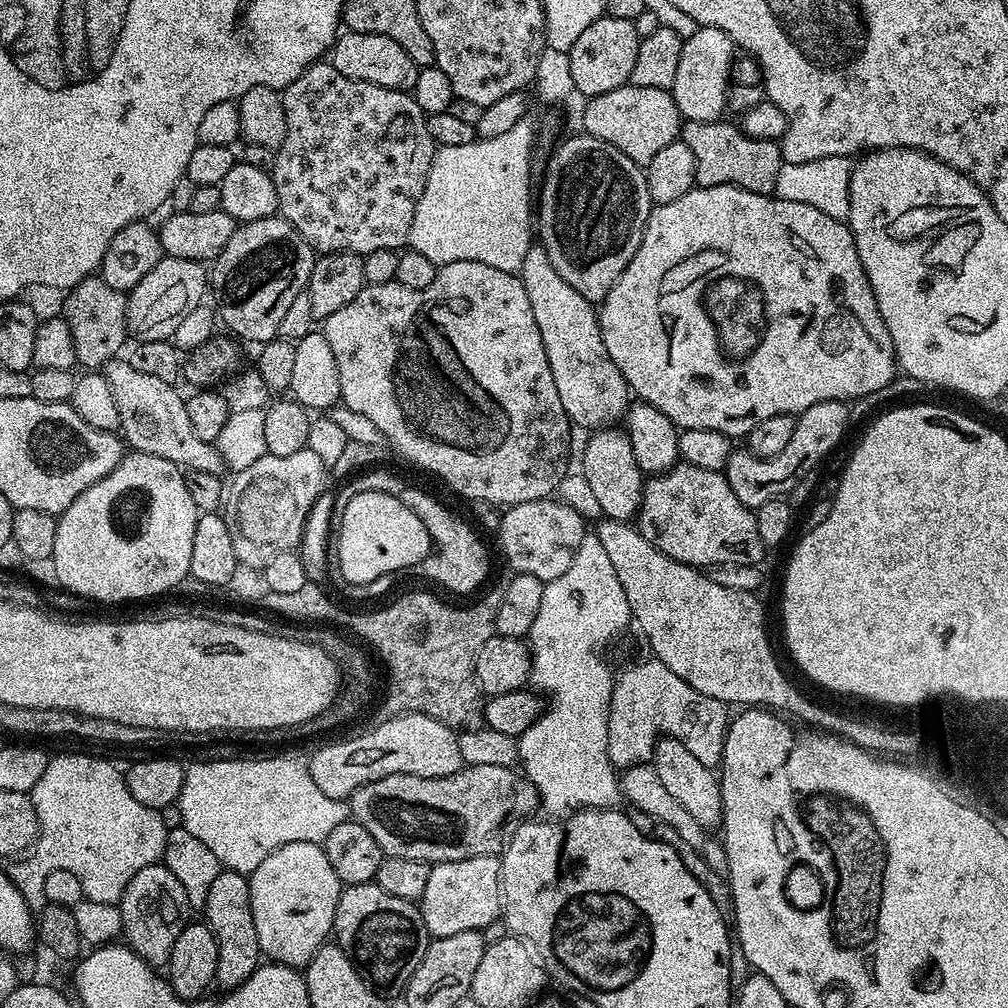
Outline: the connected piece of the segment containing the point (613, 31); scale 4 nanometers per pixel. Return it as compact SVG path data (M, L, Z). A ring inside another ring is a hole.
M601 14L593 24L586 26L586 31L578 37L578 42L574 42L574 46L567 52L573 86L580 96L582 94L584 98L591 98L598 94L606 94L606 90L614 90L628 83L642 39L642 32L636 27L631 20L614 18L607 14Z

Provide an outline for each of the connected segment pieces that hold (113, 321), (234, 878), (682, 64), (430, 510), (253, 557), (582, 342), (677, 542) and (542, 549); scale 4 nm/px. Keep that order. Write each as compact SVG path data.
M99 275L87 276L78 282L67 293L64 300L62 319L70 326L70 334L74 338L76 359L88 370L100 370L110 360L115 360L121 355L120 347L124 340L129 339L128 323L126 322L127 295L114 286L106 286L106 282Z
M220 871L218 878L214 878L214 882L210 886L210 894L206 894L206 902L202 909L202 915L205 916L203 919L218 942L218 966L216 967L215 983L221 984L224 990L234 990L239 984L246 982L250 978L250 974L254 974L254 970L259 968L262 963L258 930L254 926L254 914L248 893L248 882L249 877L243 872Z
M697 27L696 32L684 40L682 58L678 58L678 71L674 74L674 82L670 89L684 120L710 122L711 120L719 120L725 115L730 87L728 75L732 72L732 51L734 51L734 45L731 38L717 28Z
M420 488L399 489L399 498L426 526L434 551L422 561L424 576L452 592L472 592L488 576L488 552L480 536L460 516L455 516L440 500Z
M308 447L298 450L298 454L286 454L285 456L269 456L265 454L262 458L258 458L258 462L254 462L254 466L246 466L246 470L235 473L226 488L226 499L222 505L222 515L226 526L230 530L230 542L234 542L234 554L237 561L242 564L248 564L250 567L263 569L265 564L270 563L275 556L283 552L290 552L300 547L300 541L303 538L303 530L307 524L307 516L311 512L316 500L322 492L325 491L324 472L326 476L326 465L322 462L322 458L318 458L318 454L314 454L314 450Z
M540 242L533 243L532 248L526 250L526 262L522 262L518 275L530 297L530 306L534 309L558 386L558 396L562 398L569 421L573 425L615 425L616 416L623 417L626 412L626 385L622 374L608 358L606 346L600 343L600 322L594 318L593 301L582 298L582 294L578 294L578 290L554 270L554 262L550 262L550 254L546 254Z
M677 462L666 472L653 475L640 497L638 528L651 538L662 554L701 570L715 570L725 564L755 564L766 555L758 538L755 511L738 502L723 471L702 470Z
M556 499L513 504L505 511L508 513L500 520L500 548L513 573L534 574L534 578L547 582L570 570L570 561L582 546L586 528L578 509Z

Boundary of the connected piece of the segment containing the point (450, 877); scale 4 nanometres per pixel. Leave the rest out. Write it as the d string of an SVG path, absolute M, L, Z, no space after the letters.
M479 856L432 865L430 882L426 882L418 907L433 937L483 930L502 912L500 860L494 856Z

